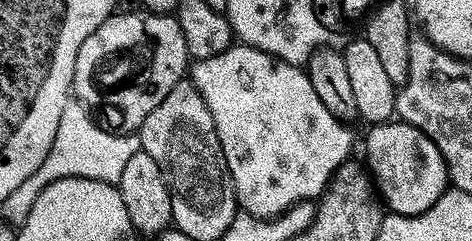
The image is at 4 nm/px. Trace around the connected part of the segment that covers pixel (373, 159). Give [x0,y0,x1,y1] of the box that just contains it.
[365,119,449,219]

